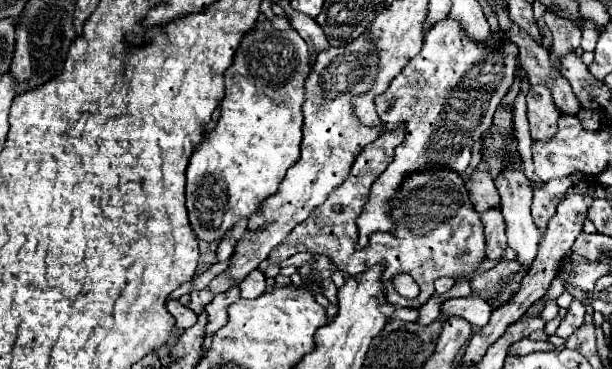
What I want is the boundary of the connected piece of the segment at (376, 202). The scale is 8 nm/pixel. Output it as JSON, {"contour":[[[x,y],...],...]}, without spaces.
{"contour":[[[450,16],[428,30],[420,54],[408,60],[384,94],[376,96],[376,112],[382,122],[388,124],[386,130],[406,122],[406,134],[404,142],[396,148],[392,164],[372,184],[370,202],[358,218],[358,248],[368,244],[372,232],[394,232],[388,216],[388,200],[402,178],[428,166],[444,166],[458,174],[466,170],[474,142],[492,126],[492,116],[512,86],[516,60],[518,46],[508,40],[504,30],[492,32],[488,44],[470,40],[460,28],[460,22]]]}

